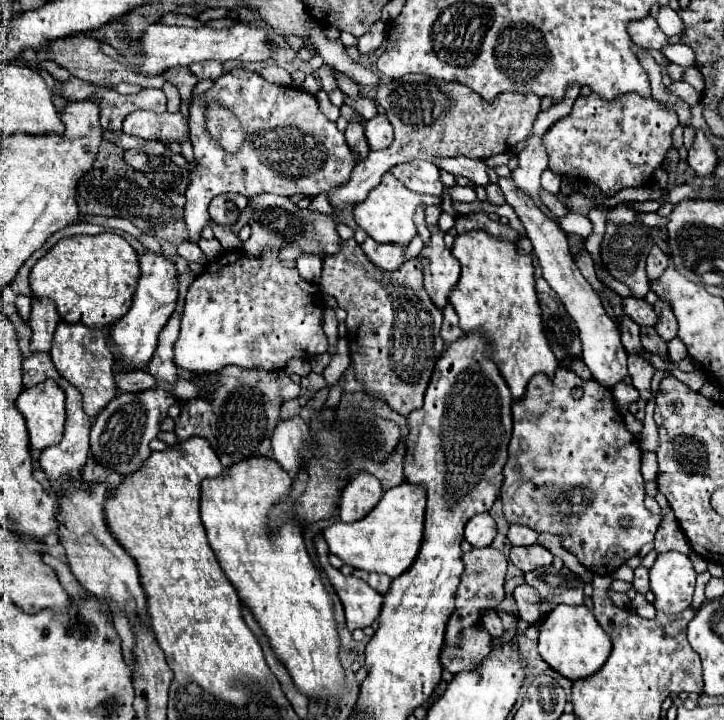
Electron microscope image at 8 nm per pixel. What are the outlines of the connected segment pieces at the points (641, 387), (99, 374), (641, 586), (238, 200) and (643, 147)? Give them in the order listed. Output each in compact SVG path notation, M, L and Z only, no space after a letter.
M629 356L629 376L633 380L633 386L639 390L643 400L651 398L651 378L655 368L643 360L641 356Z
M61 322L55 332L55 342L51 348L53 364L61 378L73 384L83 396L83 410L93 418L107 406L111 398L117 396L117 386L113 378L113 354L107 348L107 338L103 330L89 328L83 324L65 324Z
M643 566L635 568L635 580L633 580L633 588L635 588L637 592L641 592L641 594L649 592L649 570L647 570L647 568L643 568Z
M221 194L221 196L211 200L209 214L211 214L215 224L229 226L229 224L239 220L239 216L245 210L247 202L249 202L249 198L245 198L241 194Z
M597 94L579 96L571 114L557 120L541 138L549 156L549 170L559 176L583 178L613 196L623 188L641 188L653 182L653 172L663 166L671 148L677 114L663 108L655 98L625 94L603 102Z

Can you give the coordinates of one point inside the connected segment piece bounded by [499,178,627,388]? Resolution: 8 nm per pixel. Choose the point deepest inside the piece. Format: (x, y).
(603, 353)

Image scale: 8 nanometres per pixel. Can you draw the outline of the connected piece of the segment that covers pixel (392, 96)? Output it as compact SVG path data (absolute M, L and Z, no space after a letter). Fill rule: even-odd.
M407 74L407 78L391 80L379 84L375 98L387 112L389 122L395 128L395 140L391 146L369 152L367 160L359 162L349 182L339 184L327 192L327 200L333 208L353 208L363 202L391 166L409 162L409 160L429 160L435 158L457 158L467 156L473 160L485 160L489 156L509 152L517 146L533 128L535 116L539 114L539 98L533 94L499 94L499 100L485 104L479 94L469 90L463 84L453 82L435 82L433 78Z

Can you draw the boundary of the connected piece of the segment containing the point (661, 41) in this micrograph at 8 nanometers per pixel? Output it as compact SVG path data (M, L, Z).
M647 16L639 22L631 22L629 34L635 44L639 44L641 48L647 48L647 50L651 50L651 48L661 50L669 44L669 36L659 28L659 24L651 16Z

